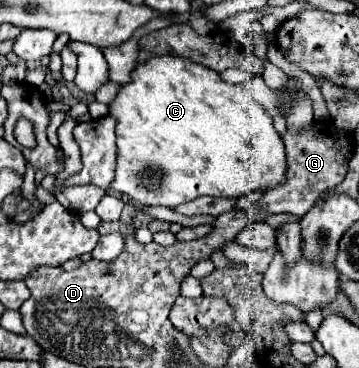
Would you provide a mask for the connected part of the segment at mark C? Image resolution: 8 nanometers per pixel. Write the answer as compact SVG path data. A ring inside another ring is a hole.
M153 56L143 66L135 66L131 78L109 106L109 114L117 118L119 148L115 178L109 190L143 206L175 208L197 196L241 198L259 190L267 192L287 180L283 140L271 116L253 100L243 84L227 84L217 72L177 56Z

